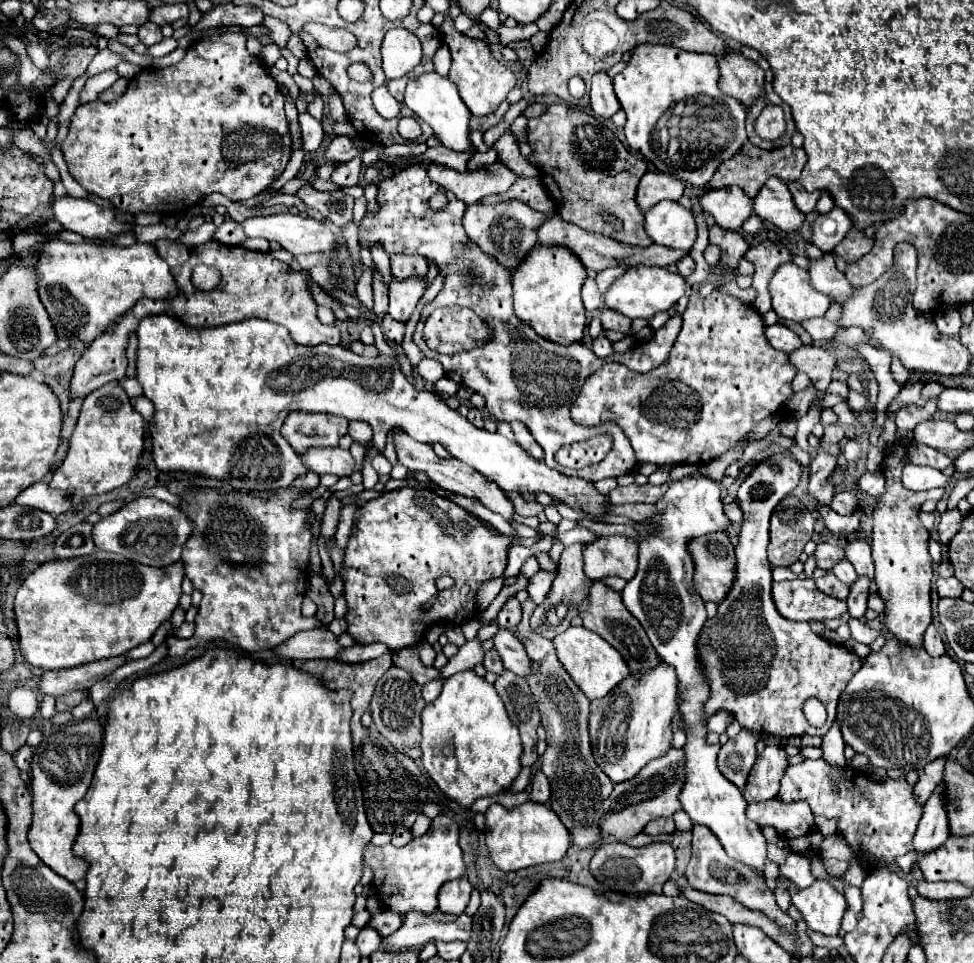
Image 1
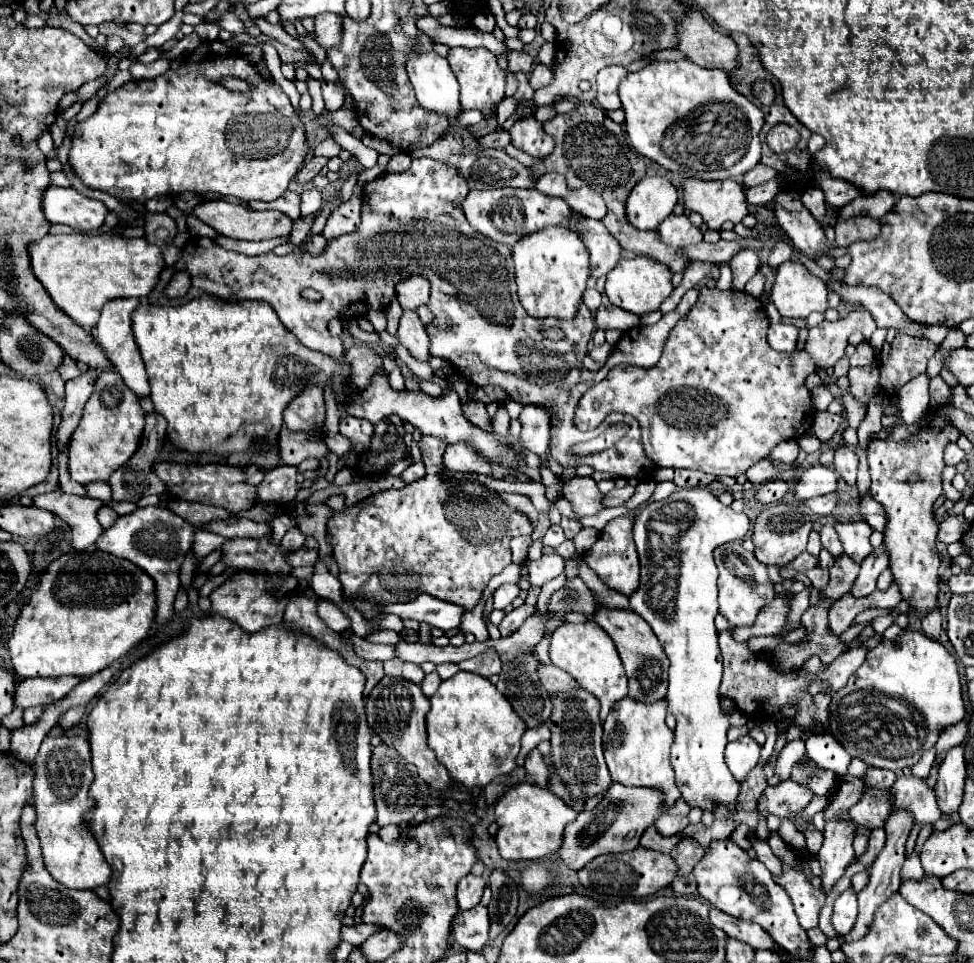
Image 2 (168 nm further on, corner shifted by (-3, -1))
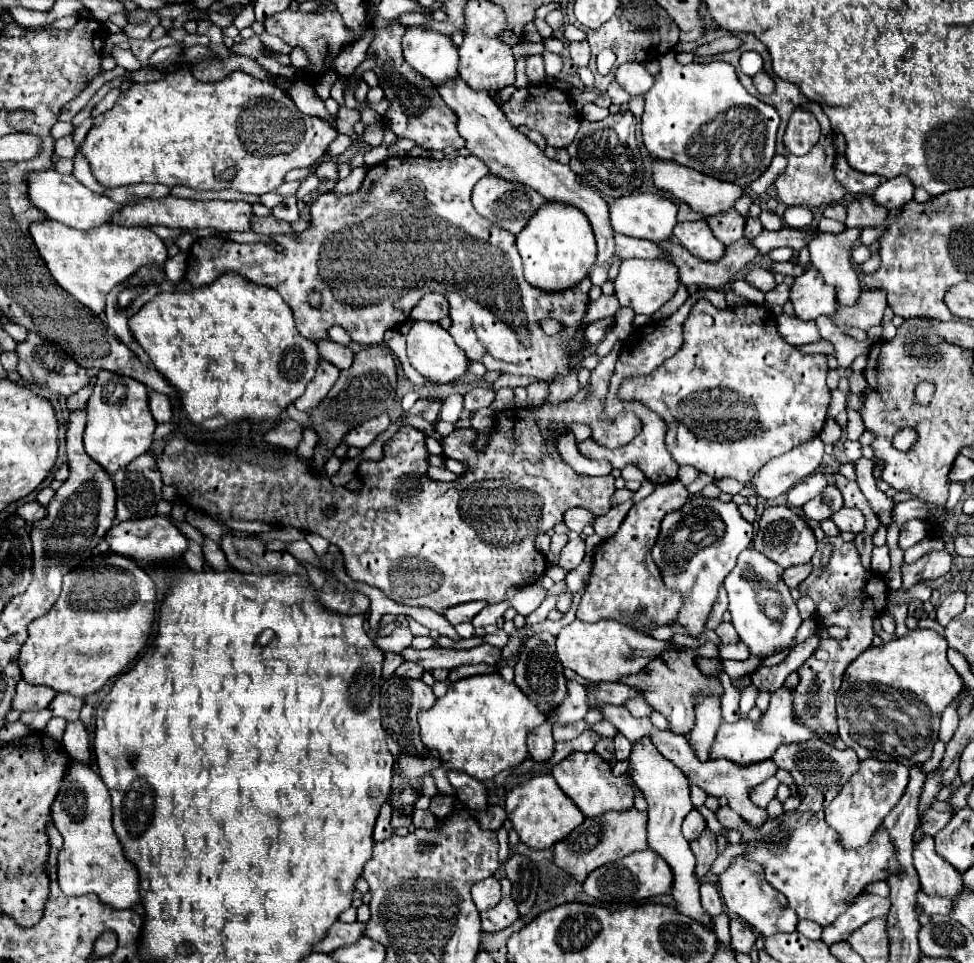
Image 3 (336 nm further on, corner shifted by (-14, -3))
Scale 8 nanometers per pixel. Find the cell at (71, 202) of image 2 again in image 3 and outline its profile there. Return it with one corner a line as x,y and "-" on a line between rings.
54,165
44,169
44,171
32,171
26,175
26,185
28,185
28,199
32,201
34,207
38,207
46,217
74,227
74,229
92,229
102,223
110,221
110,215
118,211
120,203
110,201
106,195
98,195
84,187
74,175
64,175
60,173

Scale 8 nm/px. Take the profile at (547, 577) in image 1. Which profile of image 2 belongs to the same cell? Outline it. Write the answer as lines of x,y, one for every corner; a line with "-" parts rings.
543,555
539,561
529,561
527,573
529,573
529,583
533,587
545,585
545,581
551,581
563,573
565,561
559,555

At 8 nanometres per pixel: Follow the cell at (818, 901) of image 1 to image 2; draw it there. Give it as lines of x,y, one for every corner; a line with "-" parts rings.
831,821
825,823
823,831
823,847
817,853
817,859
821,863
821,891
825,895
831,893
837,879
845,873
847,865
853,861
853,833
855,825
849,825
847,821

